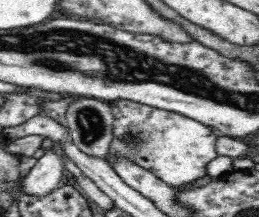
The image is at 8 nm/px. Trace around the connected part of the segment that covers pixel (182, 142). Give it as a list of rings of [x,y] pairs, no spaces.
[[[119,100],[113,103],[113,140],[109,156],[125,156],[151,171],[173,187],[183,187],[205,177],[207,163],[218,156],[212,127],[177,112],[161,110],[141,103]]]

